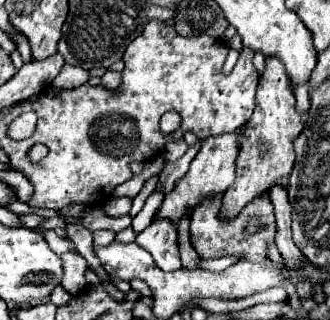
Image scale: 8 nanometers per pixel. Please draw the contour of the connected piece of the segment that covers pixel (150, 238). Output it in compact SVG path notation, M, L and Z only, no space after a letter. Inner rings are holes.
M159 220L153 222L151 226L147 226L139 236L137 236L137 244L141 244L149 254L153 254L153 260L159 268L181 268L181 260L179 260L179 246L177 246L177 232L173 228L173 224L169 220Z

